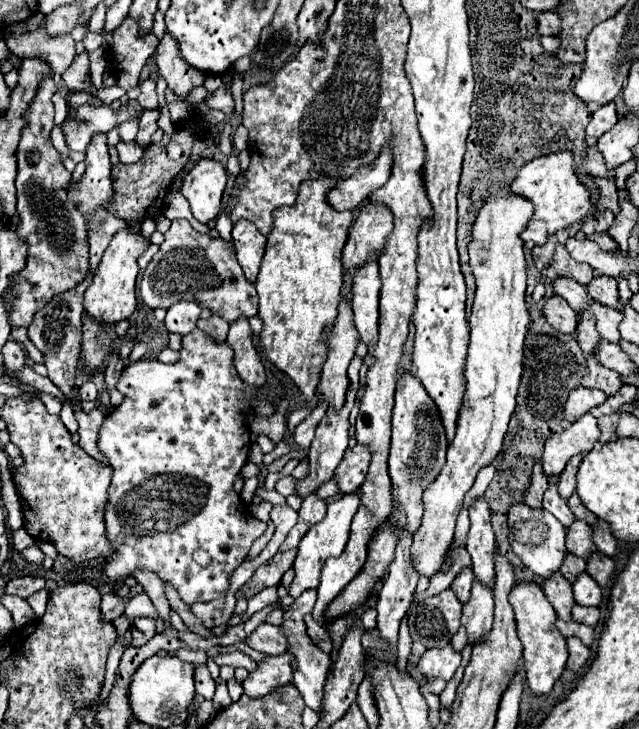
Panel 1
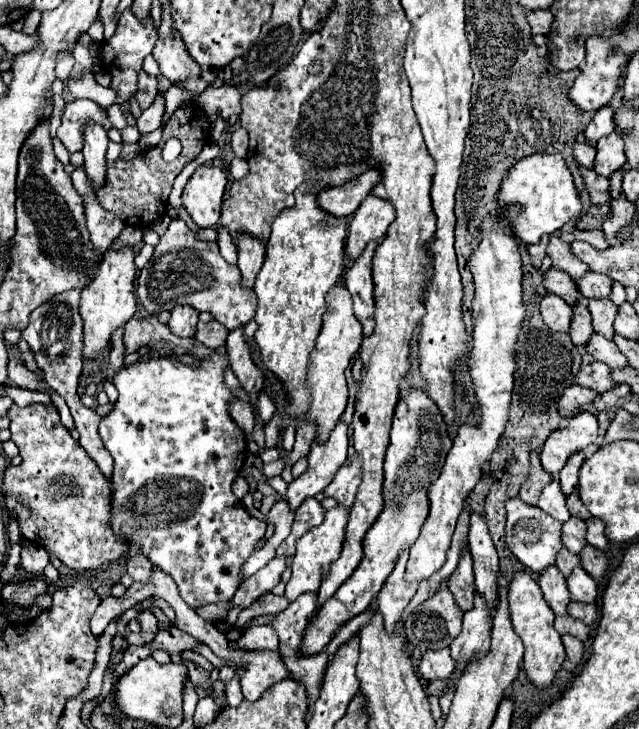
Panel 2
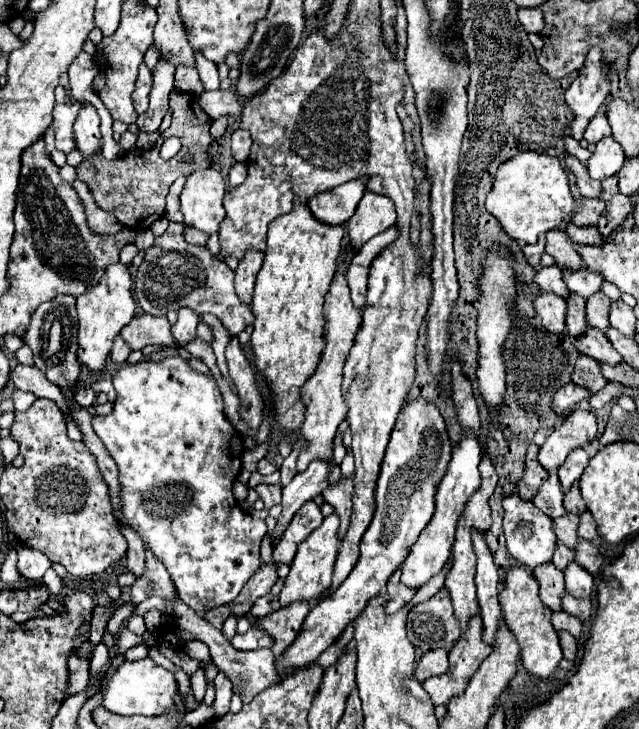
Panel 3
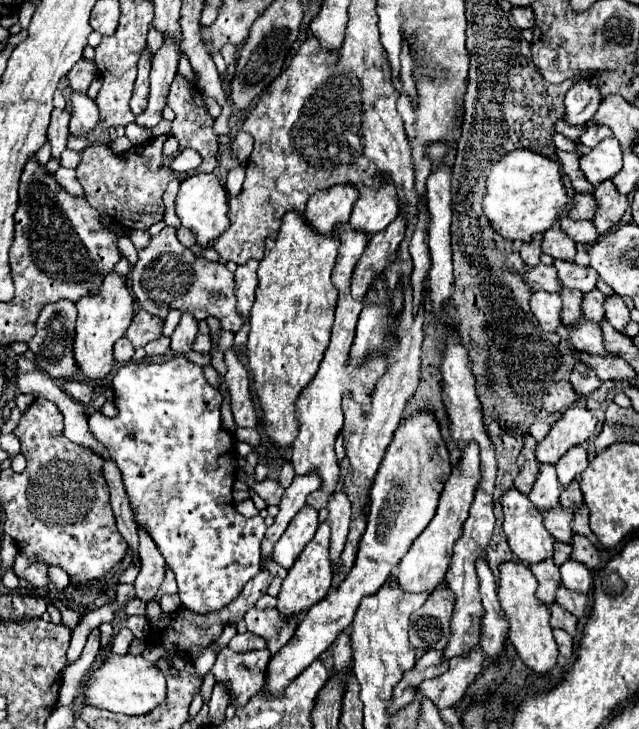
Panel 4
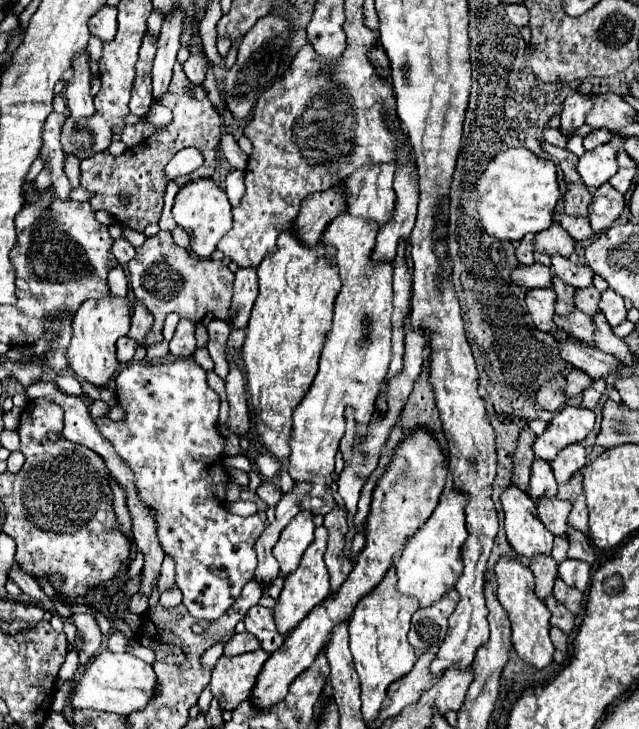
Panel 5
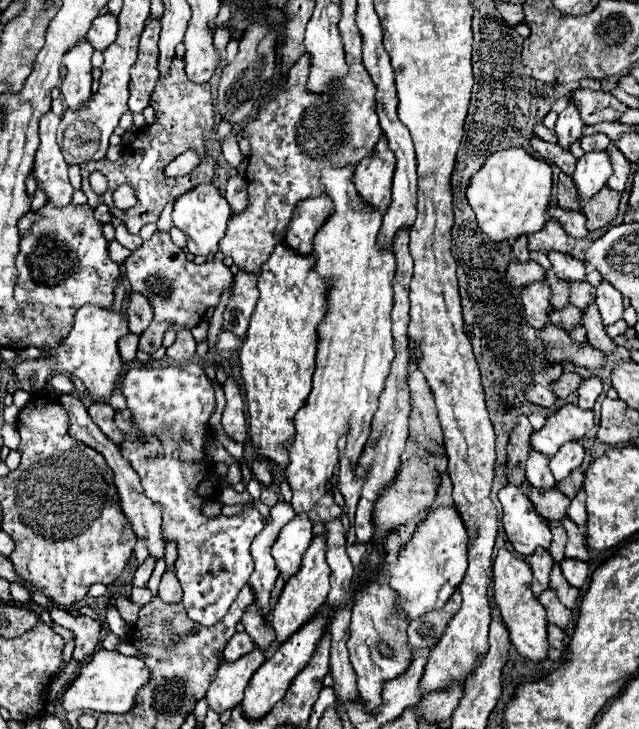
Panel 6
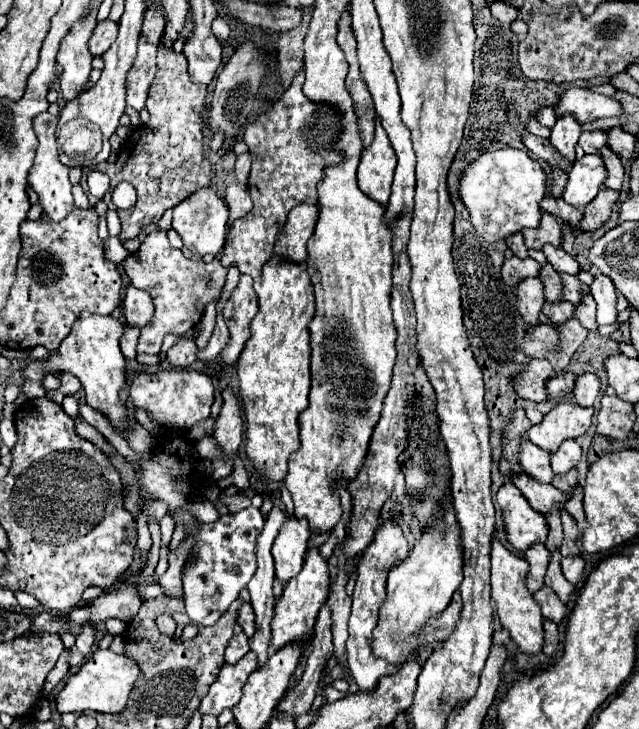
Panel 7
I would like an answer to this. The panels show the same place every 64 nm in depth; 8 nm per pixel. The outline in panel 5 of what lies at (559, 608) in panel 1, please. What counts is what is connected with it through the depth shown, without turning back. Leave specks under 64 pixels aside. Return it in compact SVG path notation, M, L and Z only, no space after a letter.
M534 556L530 560L530 570L534 572L536 578L536 596L540 600L548 598L552 594L552 586L558 574L558 566L552 556Z

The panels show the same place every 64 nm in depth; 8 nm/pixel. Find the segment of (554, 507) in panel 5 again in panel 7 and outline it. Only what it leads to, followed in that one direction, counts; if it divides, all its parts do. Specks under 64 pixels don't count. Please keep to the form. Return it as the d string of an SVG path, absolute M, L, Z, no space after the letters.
M520 470L518 474L512 474L512 482L524 494L528 504L542 514L546 514L552 506L556 506L560 510L562 504L566 502L564 492L560 492L552 484L540 484L536 478L528 476L524 470Z

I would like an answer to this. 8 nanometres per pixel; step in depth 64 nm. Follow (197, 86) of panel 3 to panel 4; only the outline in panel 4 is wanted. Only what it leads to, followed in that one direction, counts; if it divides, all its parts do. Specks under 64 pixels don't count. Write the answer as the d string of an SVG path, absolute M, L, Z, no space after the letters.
M185 54L181 55L180 57L177 69L177 75L184 76L184 78L186 78L190 82L190 84L197 83L189 59Z

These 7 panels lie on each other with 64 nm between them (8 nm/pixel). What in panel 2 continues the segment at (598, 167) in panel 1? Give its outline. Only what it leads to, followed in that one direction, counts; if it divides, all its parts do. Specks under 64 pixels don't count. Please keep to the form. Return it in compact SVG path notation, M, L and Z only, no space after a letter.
M574 144L574 158L578 160L578 164L582 164L582 166L592 170L594 158L596 158L596 150L590 144Z

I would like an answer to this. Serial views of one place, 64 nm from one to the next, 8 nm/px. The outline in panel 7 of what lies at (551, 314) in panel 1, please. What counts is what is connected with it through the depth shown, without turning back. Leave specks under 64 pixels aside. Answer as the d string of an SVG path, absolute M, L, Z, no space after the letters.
M528 278L522 280L516 286L516 310L520 312L520 316L528 322L528 324L538 324L538 316L540 316L540 308L544 304L544 290L542 290L542 282L538 278Z

